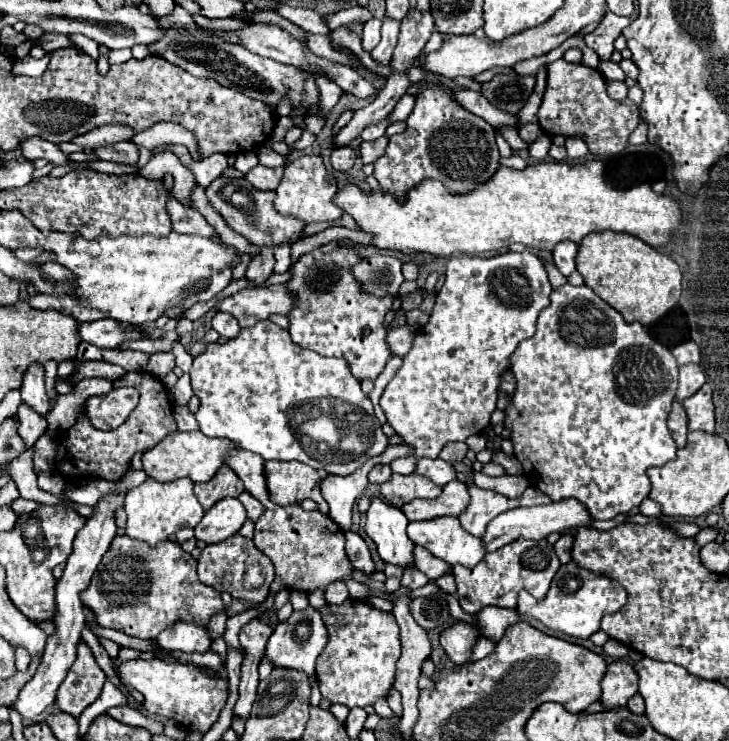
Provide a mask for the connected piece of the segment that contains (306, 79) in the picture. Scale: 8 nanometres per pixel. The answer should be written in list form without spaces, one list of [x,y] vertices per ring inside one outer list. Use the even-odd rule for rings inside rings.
[[[176,4],[170,14],[156,16],[156,22],[160,26],[162,36],[160,36],[160,40],[156,40],[148,46],[150,54],[162,56],[164,60],[172,62],[174,66],[184,68],[188,74],[192,74],[196,78],[212,78],[218,84],[234,88],[238,92],[244,92],[246,96],[250,96],[254,100],[262,100],[262,102],[270,104],[272,108],[276,108],[282,94],[288,94],[292,100],[292,106],[296,106],[300,102],[308,104],[308,110],[304,112],[304,116],[320,114],[318,112],[318,88],[310,74],[304,74],[294,66],[278,64],[276,60],[254,54],[248,48],[244,48],[242,44],[230,42],[224,36],[210,34],[208,30],[200,28],[194,22],[192,14],[188,10],[184,10],[180,4]]]

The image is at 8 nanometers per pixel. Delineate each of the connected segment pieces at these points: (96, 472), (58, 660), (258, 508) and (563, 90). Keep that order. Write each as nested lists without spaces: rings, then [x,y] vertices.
[[[128,372],[122,378],[114,380],[112,384],[114,388],[122,388],[122,386],[136,388],[140,392],[138,408],[134,408],[134,412],[128,416],[128,420],[122,426],[110,432],[98,432],[98,428],[90,424],[86,416],[86,408],[80,410],[74,426],[62,432],[58,440],[58,448],[56,448],[54,468],[68,482],[74,482],[76,478],[82,478],[82,476],[100,476],[104,480],[118,480],[130,466],[136,452],[148,452],[162,438],[176,432],[176,420],[172,416],[174,406],[168,398],[164,384],[158,378],[154,378],[148,372]]]
[[[124,494],[106,496],[104,500],[100,500],[100,504],[94,508],[96,510],[94,516],[86,520],[86,526],[78,532],[78,536],[74,540],[74,550],[72,550],[70,558],[66,560],[64,574],[56,582],[56,616],[54,616],[56,630],[54,630],[54,634],[48,636],[46,650],[44,650],[42,662],[40,662],[34,678],[20,690],[18,700],[14,702],[14,708],[22,714],[24,720],[34,720],[36,716],[50,710],[56,704],[58,686],[62,684],[70,664],[74,662],[78,636],[82,634],[82,630],[86,626],[86,608],[84,608],[84,604],[80,600],[80,594],[90,586],[90,580],[92,580],[92,576],[96,572],[96,566],[100,564],[104,552],[108,550],[110,540],[116,536],[114,510],[122,506],[122,500],[124,500]]]
[[[242,492],[242,494],[238,496],[238,500],[240,500],[242,506],[246,508],[250,520],[258,520],[258,518],[260,518],[260,514],[262,514],[262,504],[260,504],[256,498],[252,498],[248,492]]]
[[[556,60],[546,68],[546,92],[538,112],[540,126],[546,134],[564,134],[582,138],[590,152],[596,156],[618,154],[626,144],[630,132],[640,122],[638,106],[630,100],[616,102],[606,94],[604,76],[584,64],[570,64],[566,60]]]

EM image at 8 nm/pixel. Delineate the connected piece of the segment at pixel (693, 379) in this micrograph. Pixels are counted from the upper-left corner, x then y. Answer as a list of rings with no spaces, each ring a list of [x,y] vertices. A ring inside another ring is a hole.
[[[686,364],[680,366],[680,376],[678,376],[678,390],[676,390],[676,400],[684,402],[686,398],[690,398],[692,394],[696,394],[702,384],[706,382],[704,372],[700,370],[698,364]]]

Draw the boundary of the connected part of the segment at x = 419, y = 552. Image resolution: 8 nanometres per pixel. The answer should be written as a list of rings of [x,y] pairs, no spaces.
[[[414,546],[414,564],[420,572],[424,572],[432,580],[442,576],[450,568],[444,560],[438,560],[434,554],[426,552],[426,548],[422,546]]]

